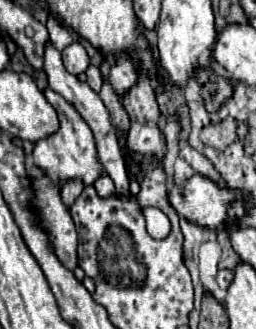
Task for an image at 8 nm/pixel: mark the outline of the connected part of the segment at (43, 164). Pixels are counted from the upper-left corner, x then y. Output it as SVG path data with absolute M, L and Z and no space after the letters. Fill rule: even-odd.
M46 88L42 94L50 102L50 106L56 110L58 120L60 120L60 126L58 126L58 130L54 134L50 134L50 136L40 138L38 142L34 142L32 156L34 156L36 166L40 166L48 174L52 174L52 180L56 180L60 184L64 184L70 178L80 178L86 186L94 184L94 180L102 174L102 166L98 162L98 154L96 154L96 144L94 144L92 130L82 120L82 116L74 110L74 106L68 104L60 94L56 94L50 88Z

